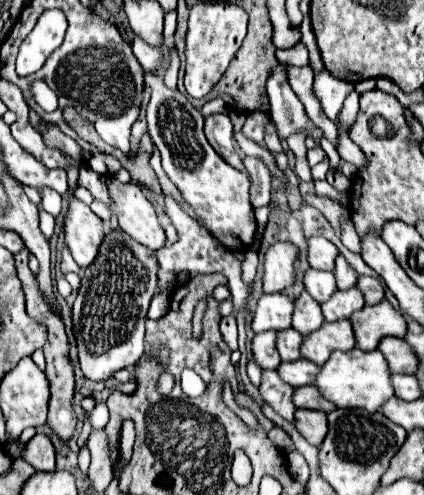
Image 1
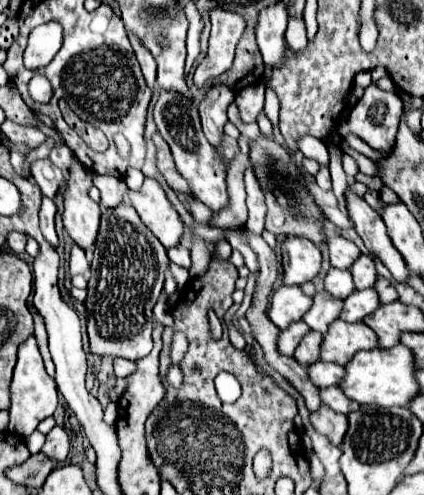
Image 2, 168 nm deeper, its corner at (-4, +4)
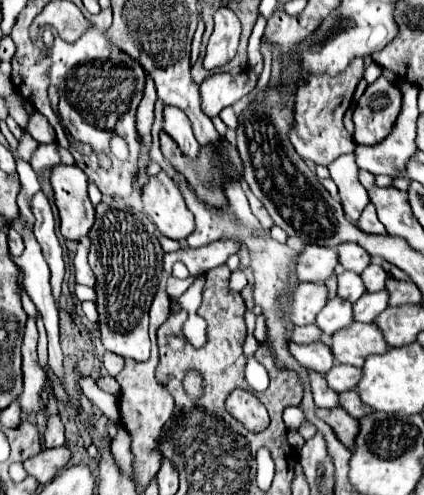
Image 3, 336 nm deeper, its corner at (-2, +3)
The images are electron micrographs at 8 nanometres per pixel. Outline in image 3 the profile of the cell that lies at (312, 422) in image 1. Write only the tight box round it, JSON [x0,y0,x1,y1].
[317,407,359,449]

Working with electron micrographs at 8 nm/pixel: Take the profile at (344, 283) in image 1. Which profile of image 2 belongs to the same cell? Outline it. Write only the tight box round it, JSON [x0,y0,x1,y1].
[351,254,377,290]

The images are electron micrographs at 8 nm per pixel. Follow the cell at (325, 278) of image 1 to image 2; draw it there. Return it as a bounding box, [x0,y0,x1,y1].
[325,268,355,300]

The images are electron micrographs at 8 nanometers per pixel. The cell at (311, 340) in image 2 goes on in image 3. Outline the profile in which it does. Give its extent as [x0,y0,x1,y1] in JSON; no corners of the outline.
[289,341,335,373]

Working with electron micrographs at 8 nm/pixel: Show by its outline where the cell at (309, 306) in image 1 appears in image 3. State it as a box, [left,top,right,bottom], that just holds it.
[315,297,353,335]

